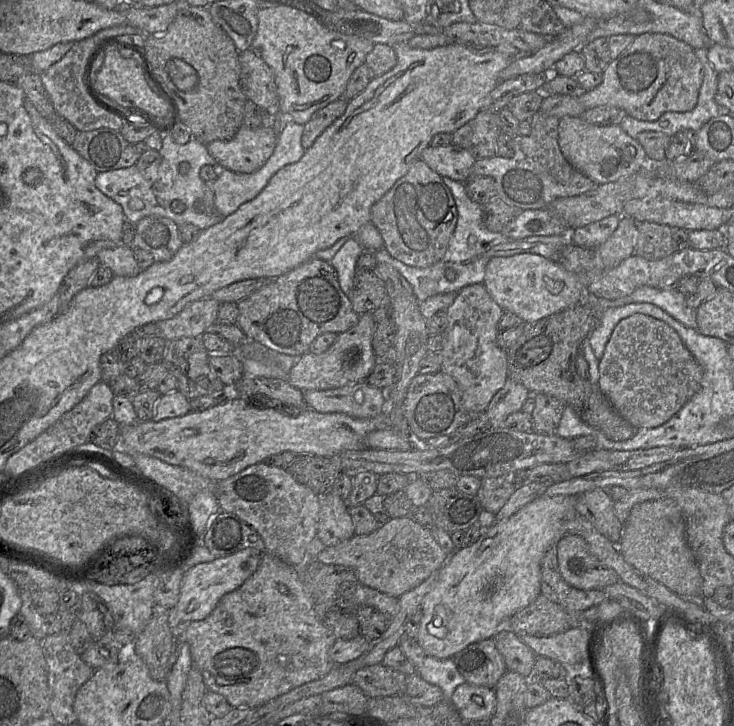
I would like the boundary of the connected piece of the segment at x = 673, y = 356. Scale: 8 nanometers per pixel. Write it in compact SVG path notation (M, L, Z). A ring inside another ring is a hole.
M645 314L622 319L614 328L599 361L598 388L612 407L635 428L662 425L702 386L703 367L685 347L678 333L663 321Z

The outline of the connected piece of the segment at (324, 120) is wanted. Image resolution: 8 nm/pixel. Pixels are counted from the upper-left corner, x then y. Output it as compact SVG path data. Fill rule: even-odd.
M339 98L311 115L310 119L303 125L301 144L305 150L313 145L328 126L344 114L347 104L348 100Z

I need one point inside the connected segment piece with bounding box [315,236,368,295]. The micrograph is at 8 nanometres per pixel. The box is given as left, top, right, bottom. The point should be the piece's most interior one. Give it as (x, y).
(343, 254)

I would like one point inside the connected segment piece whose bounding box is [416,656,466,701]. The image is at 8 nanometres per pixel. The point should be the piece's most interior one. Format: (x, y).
(443, 673)

